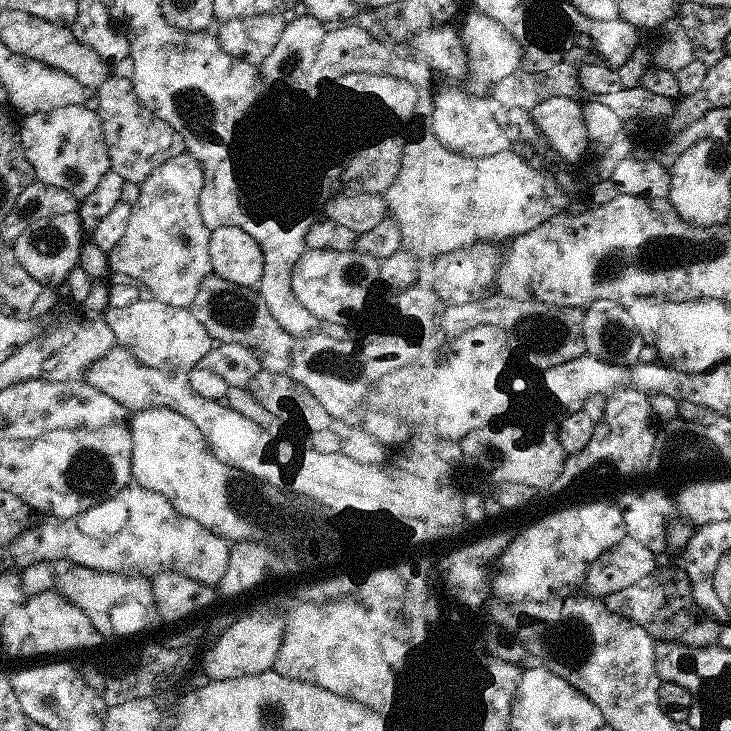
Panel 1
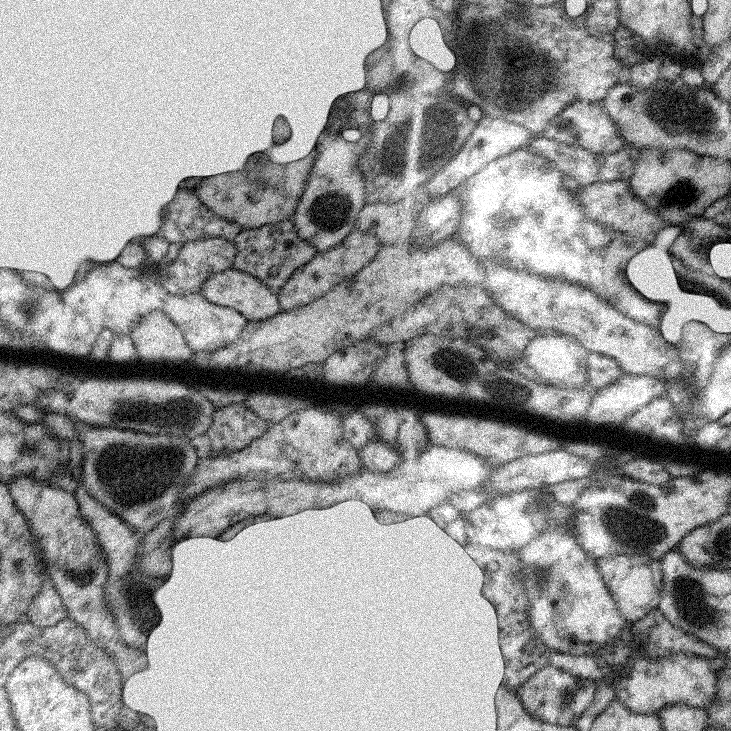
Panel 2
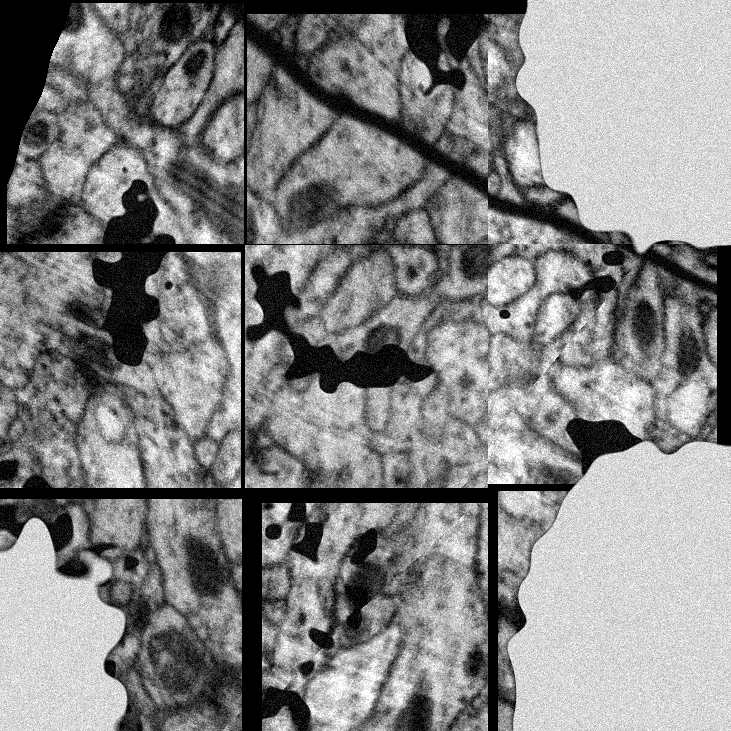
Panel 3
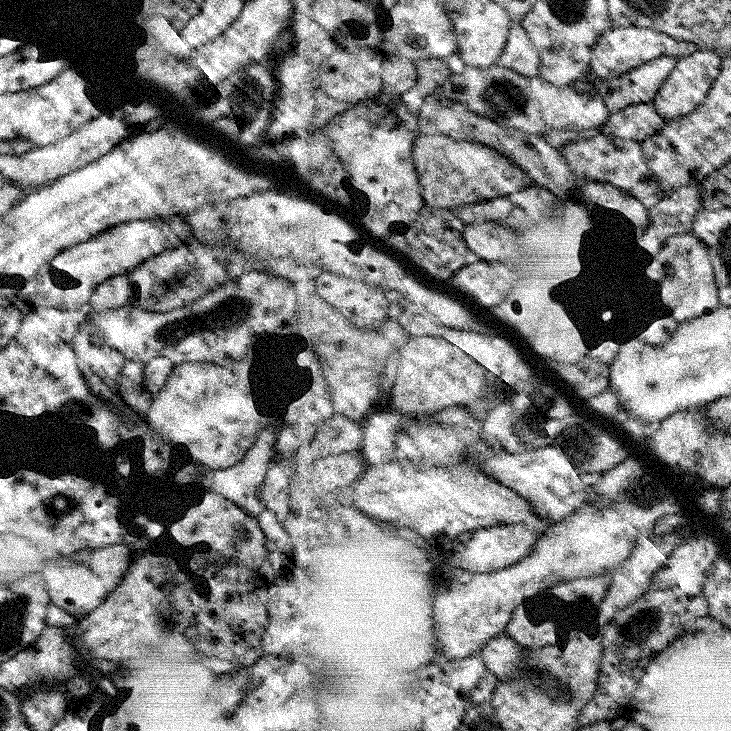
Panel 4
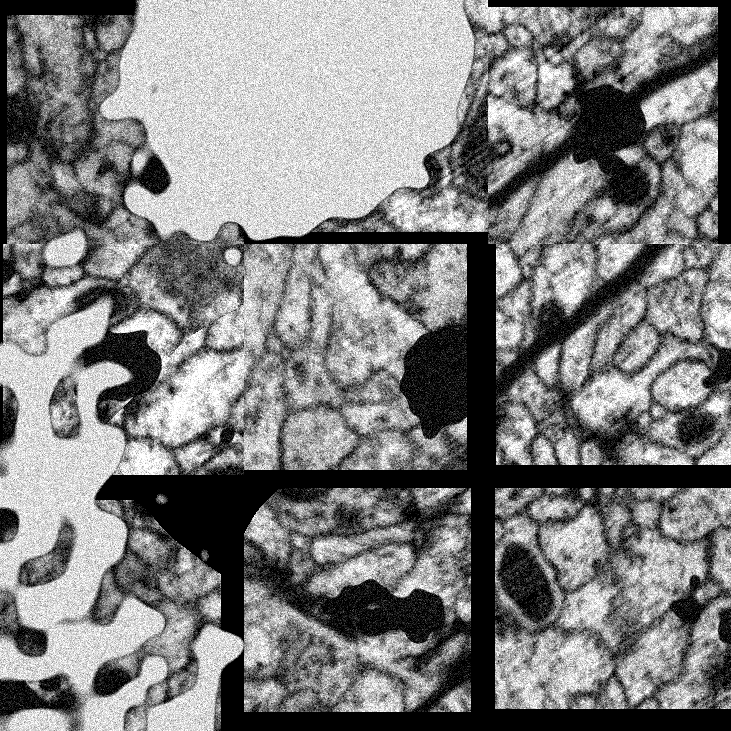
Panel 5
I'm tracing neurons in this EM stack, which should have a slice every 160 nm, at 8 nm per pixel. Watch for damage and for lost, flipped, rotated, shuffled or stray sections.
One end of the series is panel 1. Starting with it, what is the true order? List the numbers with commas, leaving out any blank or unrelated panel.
1, 3, 5, 4, 2

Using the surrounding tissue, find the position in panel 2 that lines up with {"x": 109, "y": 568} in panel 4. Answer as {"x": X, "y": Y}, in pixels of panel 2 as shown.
{"x": 610, "y": 567}

